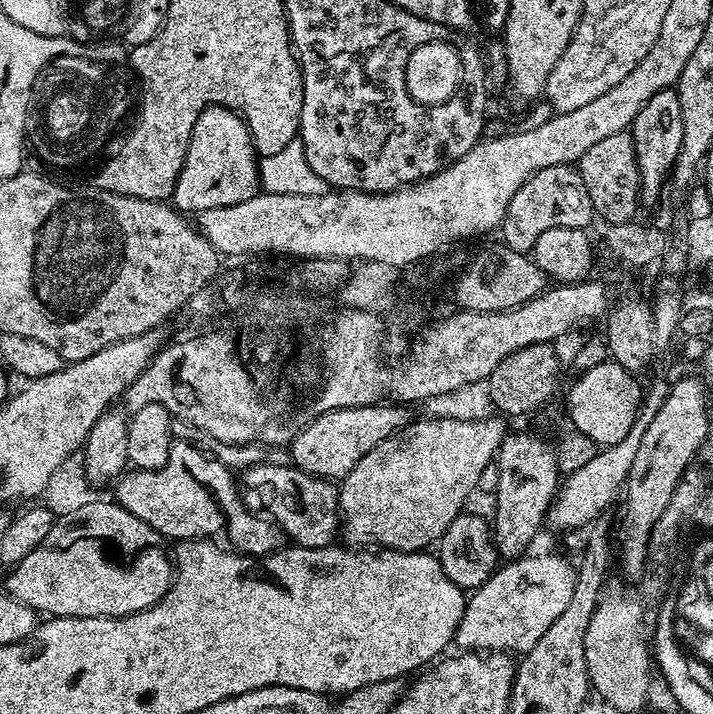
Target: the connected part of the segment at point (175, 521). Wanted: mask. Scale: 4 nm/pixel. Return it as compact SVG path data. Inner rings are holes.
M177 439L170 444L169 457L160 469L128 470L115 481L115 503L130 510L134 518L142 518L142 522L149 524L161 537L169 541L172 539L172 542L207 537L208 519L212 512L217 512L224 523L224 532L228 535L227 543L235 551L245 556L271 556L279 552L286 544L284 532L267 515L255 516L240 501L241 489L237 477L236 480L232 477L235 476L233 469L207 451L204 452Z

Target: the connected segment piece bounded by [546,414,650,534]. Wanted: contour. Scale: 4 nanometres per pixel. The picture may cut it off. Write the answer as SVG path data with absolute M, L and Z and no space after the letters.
M647 415L637 416L634 426L626 430L626 438L622 438L622 442L614 442L597 451L596 456L590 462L586 462L586 466L569 473L561 481L556 497L548 508L546 524L553 533L568 534L579 531L604 514L604 508L609 506L619 492L621 495L622 489L627 485L630 466L634 466L638 446L642 446L642 438L646 435L649 426L650 419Z

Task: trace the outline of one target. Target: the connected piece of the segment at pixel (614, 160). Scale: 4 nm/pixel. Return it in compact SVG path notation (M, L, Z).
M631 131L609 134L603 142L590 146L586 154L578 161L578 171L586 186L586 194L590 194L592 211L597 217L604 219L605 225L627 224L633 219L636 207L641 207L640 171L636 161L636 151Z

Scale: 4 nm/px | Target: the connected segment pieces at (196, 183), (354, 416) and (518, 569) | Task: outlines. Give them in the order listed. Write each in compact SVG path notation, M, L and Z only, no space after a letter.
M217 104L204 108L202 114L198 114L198 122L194 122L184 169L178 174L170 197L176 211L181 214L198 214L218 206L234 206L257 195L260 187L256 148L243 118Z
M377 402L357 408L335 408L319 413L307 421L292 439L291 463L303 472L309 472L311 476L322 476L333 482L348 476L350 470L354 470L354 466L358 466L358 462L366 458L374 446L378 446L378 442L400 432L410 422L410 416L404 409L407 407L403 403L388 403L392 402Z
M551 554L546 557L530 557L523 555L513 559L505 566L497 567L480 588L475 589L467 597L464 613L460 619L460 625L456 631L455 647L460 650L491 650L505 654L523 654L528 652L550 630L550 622L566 610L570 598L574 594L574 582L576 581L576 568L568 565L559 554Z

